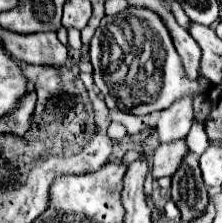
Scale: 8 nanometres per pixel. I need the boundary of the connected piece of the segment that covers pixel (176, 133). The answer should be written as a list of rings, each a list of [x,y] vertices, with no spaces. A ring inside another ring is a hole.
[[[185,95],[159,113],[157,137],[161,143],[183,139],[189,133],[191,125],[193,125],[193,95]]]

